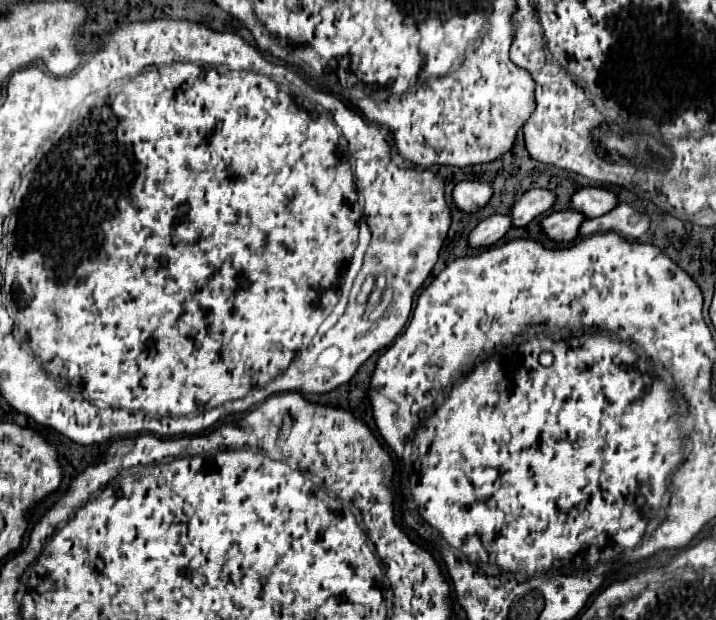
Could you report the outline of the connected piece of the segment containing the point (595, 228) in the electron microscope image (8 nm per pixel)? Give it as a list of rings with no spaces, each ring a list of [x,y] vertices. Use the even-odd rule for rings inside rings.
[[[620,203],[614,211],[610,211],[610,215],[602,215],[582,223],[580,237],[614,231],[626,239],[638,239],[648,231],[648,227],[650,227],[650,217],[646,213],[640,213],[626,203]]]

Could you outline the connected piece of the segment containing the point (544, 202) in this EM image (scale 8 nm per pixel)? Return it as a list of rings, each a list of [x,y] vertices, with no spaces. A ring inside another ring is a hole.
[[[530,189],[526,191],[512,207],[512,223],[514,227],[526,227],[538,215],[552,209],[556,203],[556,195],[548,189]]]

